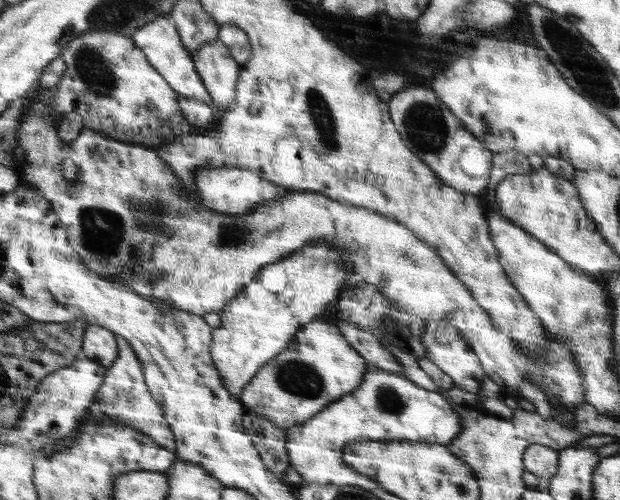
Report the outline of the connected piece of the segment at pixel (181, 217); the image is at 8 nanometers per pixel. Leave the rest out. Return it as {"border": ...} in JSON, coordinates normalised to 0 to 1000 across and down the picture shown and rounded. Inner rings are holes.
{"border":[[[97,114],[89,116],[87,122],[82,124],[81,130],[76,132],[73,140],[69,140],[66,154],[61,158],[60,168],[55,172],[55,176],[58,176],[58,182],[61,182],[61,190],[65,190],[65,194],[68,194],[68,196],[63,196],[61,200],[56,200],[52,208],[45,210],[45,220],[39,226],[39,232],[35,234],[35,244],[31,248],[32,256],[26,262],[26,266],[29,266],[29,294],[35,296],[37,302],[42,302],[42,324],[35,330],[35,340],[29,348],[34,356],[34,366],[32,366],[34,372],[40,372],[44,376],[53,378],[53,382],[56,382],[56,384],[63,384],[63,392],[69,392],[69,396],[76,398],[76,404],[82,404],[82,414],[87,416],[89,428],[92,428],[92,432],[95,434],[95,440],[100,442],[102,456],[111,460],[113,494],[121,498],[121,504],[126,506],[127,514],[132,514],[134,522],[137,522],[137,526],[140,530],[140,536],[144,536],[147,542],[153,544],[156,550],[161,550],[166,556],[181,554],[181,558],[184,558],[184,562],[187,562],[187,566],[190,566],[190,570],[200,572],[202,576],[206,576],[208,580],[216,582],[221,590],[231,592],[235,600],[237,598],[255,598],[256,602],[261,602],[261,606],[271,606],[271,610],[277,610],[277,614],[284,614],[285,620],[303,622],[303,624],[308,624],[315,630],[329,632],[331,628],[340,628],[345,624],[353,624],[356,618],[360,618],[366,610],[366,604],[371,602],[371,598],[382,594],[385,584],[390,584],[398,570],[402,570],[405,564],[408,564],[411,556],[418,554],[418,548],[421,546],[421,542],[424,538],[427,538],[431,532],[442,530],[444,526],[448,526],[448,524],[455,524],[456,520],[468,516],[469,510],[476,510],[476,504],[482,504],[482,502],[489,500],[489,496],[495,496],[495,492],[505,492],[505,488],[510,486],[511,482],[523,482],[527,488],[527,492],[550,492],[550,512],[553,512],[553,520],[556,520],[556,524],[560,524],[560,528],[563,528],[563,530],[560,530],[560,536],[558,536],[558,542],[561,542],[561,548],[558,554],[558,564],[552,566],[552,582],[550,582],[547,594],[550,594],[553,580],[565,578],[565,574],[571,574],[573,570],[581,570],[581,566],[585,566],[587,562],[590,562],[592,566],[597,566],[598,570],[603,570],[605,574],[608,574],[610,582],[615,582],[615,586],[618,590],[621,590],[624,598],[627,598],[631,604],[634,604],[635,618],[640,618],[644,622],[653,622],[653,626],[660,626],[660,630],[669,630],[669,632],[673,632],[682,640],[698,638],[698,640],[718,642],[718,646],[724,646],[724,650],[727,650],[729,654],[737,656],[739,662],[744,664],[745,670],[753,678],[753,686],[756,686],[758,692],[761,696],[765,696],[766,706],[771,710],[771,716],[776,720],[779,742],[785,744],[785,754],[792,762],[798,764],[810,778],[810,782],[818,782],[818,784],[827,788],[831,794],[834,794],[834,798],[839,802],[840,808],[845,808],[847,812],[852,812],[853,816],[858,816],[860,822],[866,822],[869,830],[874,830],[876,838],[897,842],[897,830],[898,828],[903,828],[905,824],[921,824],[921,822],[924,822],[924,818],[929,818],[929,814],[934,808],[945,804],[944,776],[939,774],[939,748],[937,748],[937,744],[932,742],[931,726],[926,726],[926,706],[923,706],[923,702],[918,702],[916,694],[908,694],[906,690],[903,690],[903,686],[898,686],[894,680],[894,674],[890,672],[892,668],[889,668],[889,664],[882,664],[882,658],[876,652],[876,662],[879,662],[879,668],[876,668],[876,670],[881,670],[881,706],[877,706],[877,710],[871,710],[871,714],[848,714],[848,710],[845,710],[845,706],[842,706],[842,702],[839,702],[839,698],[835,696],[835,686],[832,686],[832,682],[815,672],[811,666],[805,664],[802,656],[798,656],[797,642],[792,640],[790,630],[771,606],[771,600],[768,600],[765,596],[761,582],[752,572],[752,568],[748,568],[745,564],[745,560],[742,560],[739,556],[739,552],[735,552],[731,546],[731,542],[727,542],[727,536],[724,534],[724,530],[721,530],[718,526],[718,522],[713,518],[713,514],[708,512],[700,502],[700,496],[694,494],[694,490],[689,484],[682,482],[682,478],[679,478],[676,474],[676,470],[671,470],[671,466],[663,462],[661,456],[656,456],[656,454],[653,454],[653,450],[642,446],[642,442],[637,442],[634,438],[627,438],[627,434],[624,434],[624,432],[618,432],[618,430],[615,430],[605,422],[598,422],[595,418],[584,416],[582,412],[573,412],[573,410],[566,410],[566,408],[560,408],[560,406],[547,406],[545,402],[540,402],[537,398],[531,398],[531,394],[527,394],[524,390],[518,390],[516,386],[508,386],[508,380],[500,380],[500,382],[497,382],[497,380],[485,380],[485,382],[465,380],[466,386],[460,386],[460,390],[456,390],[456,394],[447,394],[447,398],[440,398],[440,402],[431,402],[431,406],[424,406],[424,412],[415,412],[415,418],[411,418],[411,422],[395,426],[395,430],[373,430],[373,428],[365,428],[363,424],[347,424],[345,420],[332,420],[332,418],[329,418],[326,426],[311,428],[308,422],[308,412],[305,412],[305,406],[302,406],[302,398],[298,398],[298,382],[295,382],[295,374],[292,374],[292,370],[289,370],[290,358],[284,352],[284,346],[256,314],[255,306],[250,300],[240,296],[239,292],[234,292],[229,288],[208,288],[208,286],[198,284],[195,280],[179,278],[176,272],[168,272],[166,268],[163,268],[160,264],[144,260],[140,256],[132,258],[129,262],[129,268],[126,270],[126,274],[123,278],[118,278],[118,282],[115,282],[113,286],[100,284],[98,276],[95,276],[95,270],[92,268],[94,238],[87,232],[87,226],[84,224],[84,222],[87,222],[87,218],[81,216],[77,202],[81,202],[81,194],[84,194],[84,186],[90,186],[90,178],[94,178],[94,166],[97,166],[97,160],[100,158],[100,154],[103,154],[103,148],[106,146],[106,132],[108,132],[108,128]],[[250,398],[256,398],[256,404],[260,404],[260,412],[263,412],[263,428],[266,428],[266,430],[260,430],[260,434],[253,434],[253,442],[250,444],[250,452],[253,452],[253,460],[256,460],[256,462],[244,462],[244,458],[240,458],[240,454],[234,454],[234,450],[227,450],[227,446],[224,446],[224,442],[221,442],[221,438],[218,438],[218,426],[215,426],[215,420],[218,420],[218,414],[227,412],[227,408],[231,408],[231,406],[237,408],[237,404],[240,404],[240,400],[250,400]]]}

